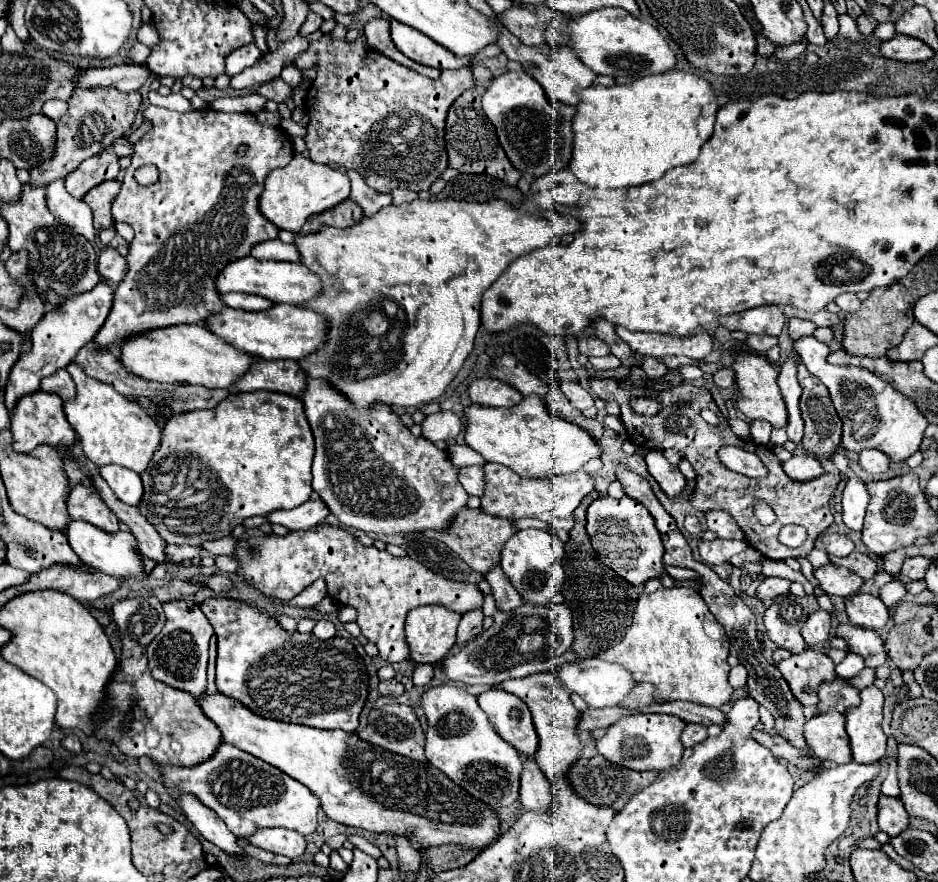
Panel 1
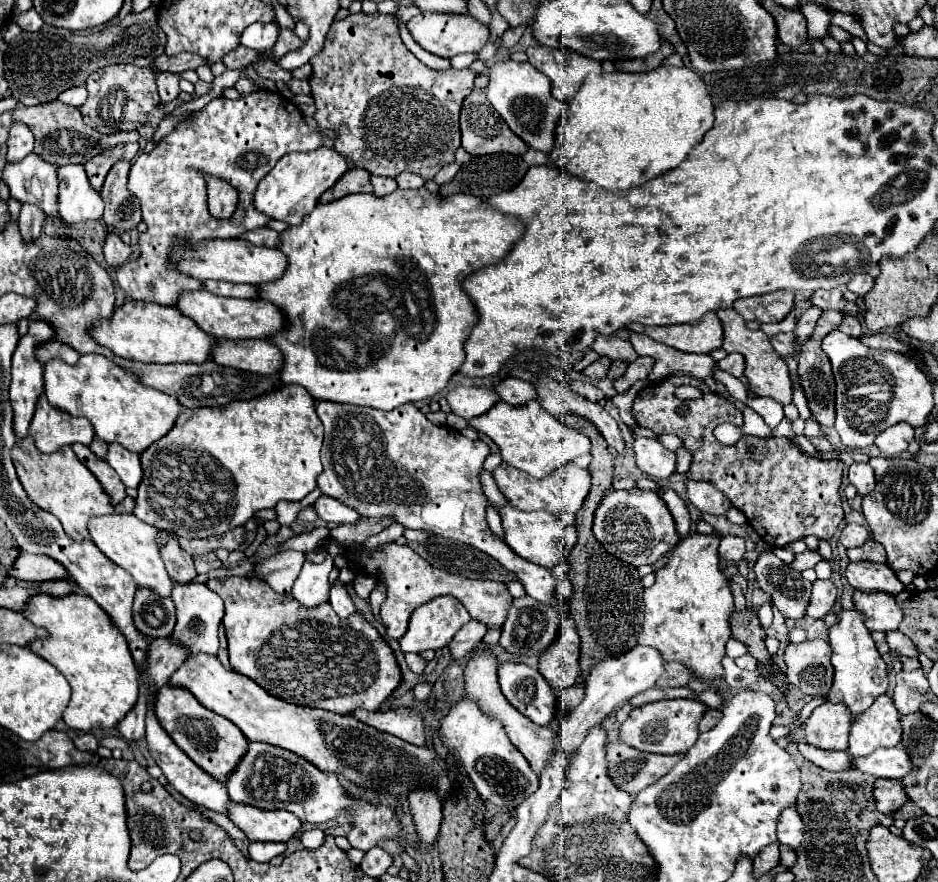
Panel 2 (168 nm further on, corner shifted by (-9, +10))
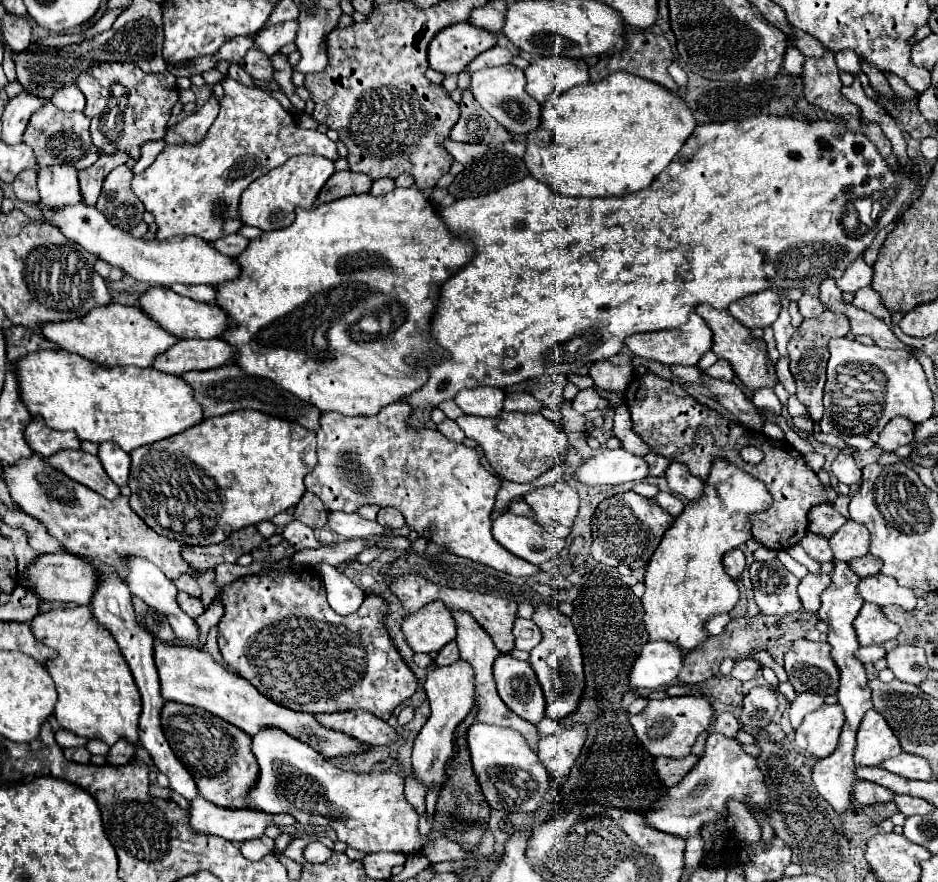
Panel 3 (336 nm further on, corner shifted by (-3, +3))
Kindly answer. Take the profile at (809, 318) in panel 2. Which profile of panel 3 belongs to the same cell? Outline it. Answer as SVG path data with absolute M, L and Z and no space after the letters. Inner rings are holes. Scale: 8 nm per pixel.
M803 294L803 296L801 296L801 300L799 300L799 312L801 312L803 318L815 318L815 316L819 316L823 310L825 310L825 308L823 308L823 304L819 302L817 296L813 296L813 294Z

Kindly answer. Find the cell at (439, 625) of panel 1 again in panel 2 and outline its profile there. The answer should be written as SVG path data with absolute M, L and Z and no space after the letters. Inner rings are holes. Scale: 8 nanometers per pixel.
M435 597L411 613L409 627L399 639L401 649L405 653L443 649L469 619L467 609L455 597Z

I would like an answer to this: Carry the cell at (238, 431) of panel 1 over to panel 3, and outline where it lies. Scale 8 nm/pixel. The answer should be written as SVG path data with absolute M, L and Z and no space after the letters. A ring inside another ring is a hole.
M257 410L229 412L205 418L199 424L179 432L167 440L141 446L131 452L131 508L157 534L191 546L207 546L223 542L233 530L251 526L253 522L271 520L279 512L297 506L305 494L305 476L317 464L316 433L301 424L287 422Z

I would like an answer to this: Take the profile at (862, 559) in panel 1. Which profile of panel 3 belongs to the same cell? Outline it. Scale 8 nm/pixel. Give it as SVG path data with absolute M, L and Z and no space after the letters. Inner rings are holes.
M865 554L861 558L855 558L849 562L849 568L851 572L855 572L859 578L863 576L871 576L871 574L877 574L881 570L881 560L871 556L871 554Z

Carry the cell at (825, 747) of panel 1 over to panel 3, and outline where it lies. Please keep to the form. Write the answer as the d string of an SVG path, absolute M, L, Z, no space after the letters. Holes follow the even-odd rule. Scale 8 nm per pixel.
M823 704L815 712L807 714L801 726L795 730L795 744L817 758L829 756L837 748L837 738L843 722L845 716L839 704Z

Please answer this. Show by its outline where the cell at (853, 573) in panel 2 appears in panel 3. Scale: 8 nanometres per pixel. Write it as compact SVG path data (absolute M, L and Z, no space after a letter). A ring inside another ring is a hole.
M883 574L861 578L857 584L857 592L865 602L871 602L877 606L897 604L903 610L913 610L917 604L917 596L913 594L913 590L899 586L893 578Z

